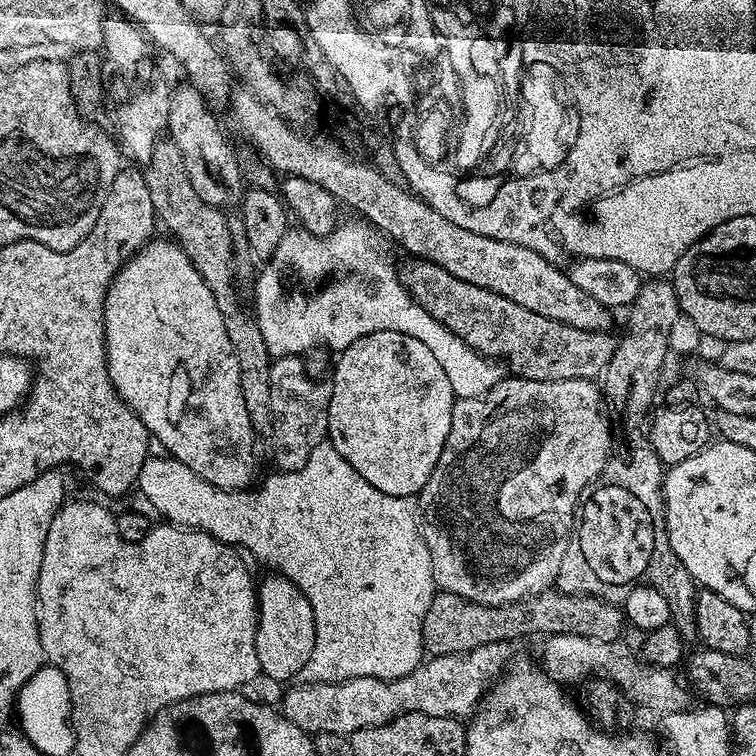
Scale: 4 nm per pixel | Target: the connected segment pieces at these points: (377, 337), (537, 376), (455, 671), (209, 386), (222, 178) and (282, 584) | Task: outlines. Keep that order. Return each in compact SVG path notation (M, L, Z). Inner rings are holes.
M394 330L366 334L362 338L358 338L348 349L341 351L335 358L337 358L336 369L332 372L332 380L330 379L332 393L328 407L327 439L334 446L334 450L338 450L338 454L342 454L342 458L346 458L346 462L350 462L350 466L354 466L354 470L358 470L358 474L362 474L362 478L366 478L366 482L370 482L370 486L374 486L374 490L382 490L382 494L391 496L415 497L426 486L430 474L434 474L434 466L438 466L438 458L442 458L442 450L446 446L446 438L450 434L450 418L454 403L450 378L446 378L442 366L434 359L430 346L418 342L418 338L410 338L410 334L402 334Z
M417 259L408 262L402 275L402 283L405 292L412 297L430 318L442 322L462 342L466 342L477 355L487 356L496 362L505 362L509 373L521 376L523 380L590 380L595 381L603 373L604 367L614 358L618 340L611 331L591 332L590 330L578 330L578 326L566 326L557 320L551 320L545 316L531 316L526 306L518 306L512 299L488 291L482 286L466 282L462 278L454 278L454 274L447 272L442 266L438 266L429 260Z
M503 643L478 646L472 652L462 654L446 654L425 659L413 672L397 680L378 680L376 678L354 678L353 680L337 680L335 682L300 682L297 688L292 688L284 696L282 714L294 726L304 732L333 732L339 736L351 738L358 730L373 728L388 724L408 713L420 713L434 718L471 718L476 715L485 692L492 687L494 681L501 675L504 664Z
M153 238L147 244L142 245L129 260L125 260L116 271L116 277L112 279L112 284L108 287L108 292L104 296L104 341L106 342L106 362L108 363L108 373L110 382L114 390L127 402L138 414L138 418L146 426L149 437L158 442L162 442L165 453L175 460L182 461L198 478L206 478L219 488L229 490L244 490L256 476L256 448L258 437L252 431L250 413L246 411L246 402L242 398L242 382L238 378L238 358L230 346L230 334L226 334L226 322L222 310L218 310L218 302L214 300L214 294L210 286L198 274L194 268L194 262L181 250L179 244L171 238L159 240Z
M195 87L176 88L170 98L170 118L167 135L182 150L182 158L186 162L186 174L190 174L190 183L198 190L198 198L202 202L210 202L210 206L221 210L239 205L242 195L242 164L236 161L236 152L228 145L216 116L208 112L209 101L203 92Z
M273 574L264 581L259 581L256 594L256 653L260 663L260 671L272 680L288 680L291 676L299 677L303 673L306 662L314 650L314 610L310 610L310 602L306 602L306 594L294 586L284 576Z

